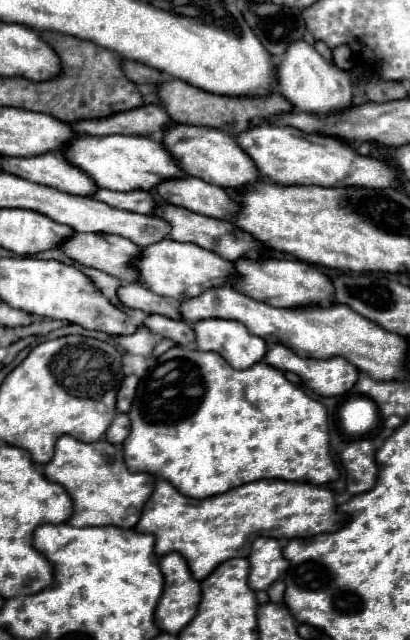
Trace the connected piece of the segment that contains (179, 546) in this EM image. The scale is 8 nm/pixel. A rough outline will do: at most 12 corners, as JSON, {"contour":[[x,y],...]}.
{"contour":[[157,480],[135,530],[203,580],[255,536],[343,524],[335,494],[257,480],[193,500]]}

